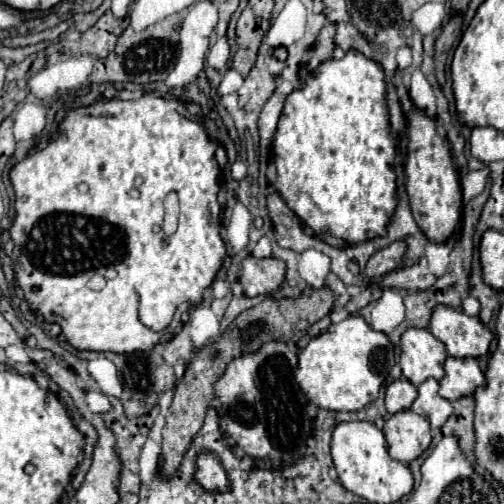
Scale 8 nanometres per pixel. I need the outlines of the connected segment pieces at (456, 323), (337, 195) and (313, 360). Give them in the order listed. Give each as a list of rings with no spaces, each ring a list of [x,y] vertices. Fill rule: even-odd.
[[[436,307],[430,319],[430,333],[440,339],[450,357],[484,357],[488,355],[490,343],[494,339],[492,331],[480,323],[478,317],[468,317],[462,311],[450,307]]]
[[[350,49],[342,59],[322,63],[302,89],[288,95],[272,143],[278,169],[276,189],[288,207],[314,231],[344,239],[350,245],[384,237],[396,211],[396,141],[390,135],[384,69],[374,59]]]
[[[350,315],[330,325],[318,337],[312,337],[298,355],[296,381],[306,397],[326,411],[360,411],[378,399],[380,387],[386,383],[394,367],[394,345],[386,333],[374,331],[364,317]]]

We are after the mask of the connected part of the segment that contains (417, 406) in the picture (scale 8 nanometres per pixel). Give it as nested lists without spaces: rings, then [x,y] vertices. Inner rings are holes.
[[[426,379],[418,387],[418,399],[412,405],[412,411],[426,417],[434,431],[438,431],[448,421],[448,417],[454,413],[452,403],[448,403],[446,399],[438,395],[438,387],[440,383],[436,379]]]

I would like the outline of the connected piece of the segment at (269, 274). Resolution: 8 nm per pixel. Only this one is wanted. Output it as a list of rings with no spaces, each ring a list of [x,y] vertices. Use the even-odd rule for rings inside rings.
[[[248,255],[242,261],[240,271],[240,283],[244,287],[246,297],[258,297],[258,295],[272,295],[276,293],[286,277],[286,263],[268,257],[268,259],[256,259]]]

